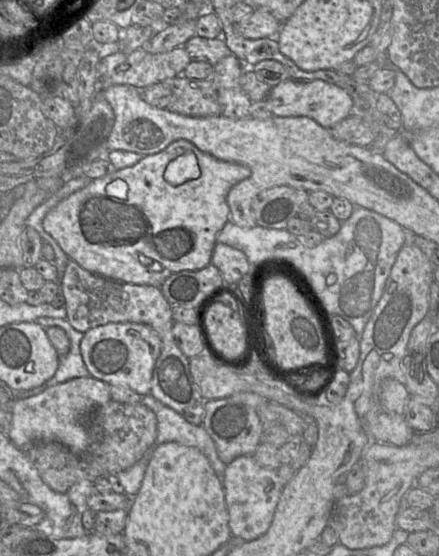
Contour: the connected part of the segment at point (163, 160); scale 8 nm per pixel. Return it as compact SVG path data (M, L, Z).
M179 139L172 142L161 152L143 156L133 166L115 170L101 178L92 179L84 188L72 193L52 208L43 220L43 228L56 240L68 257L77 262L82 268L115 281L161 287L164 281L174 273L185 270L200 270L211 263L212 253L217 243L217 234L228 221L231 221L230 209L226 200L227 194L235 184L249 175L250 169L247 166L217 159L199 150L191 142Z

